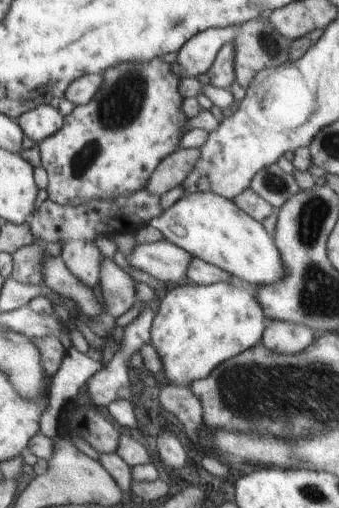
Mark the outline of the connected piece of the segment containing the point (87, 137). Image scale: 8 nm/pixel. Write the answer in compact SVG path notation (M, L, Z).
M161 57L151 61L121 63L107 69L103 75L103 87L87 105L77 105L64 117L63 126L57 133L38 143L41 165L47 171L49 200L58 205L81 205L90 200L115 199L131 196L147 186L149 177L165 157L180 150L188 118L183 115L183 97L179 93L179 81L171 73L171 64Z

